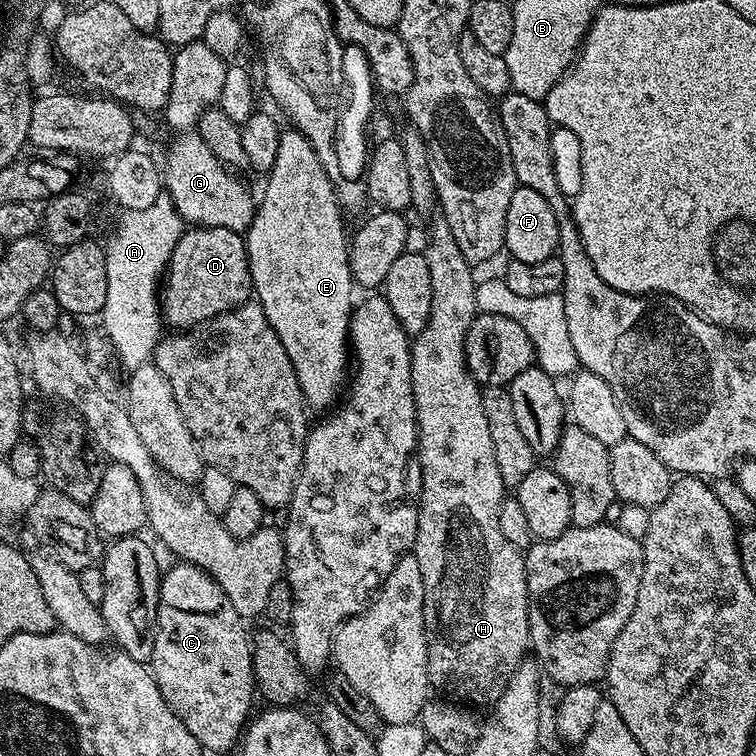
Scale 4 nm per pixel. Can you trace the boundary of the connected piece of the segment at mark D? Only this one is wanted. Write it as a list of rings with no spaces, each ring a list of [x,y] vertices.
[[[192,226],[181,232],[168,263],[168,271],[162,280],[162,320],[167,327],[169,324],[169,329],[187,330],[213,320],[218,314],[234,310],[240,304],[249,303],[253,292],[245,237],[225,228]]]

